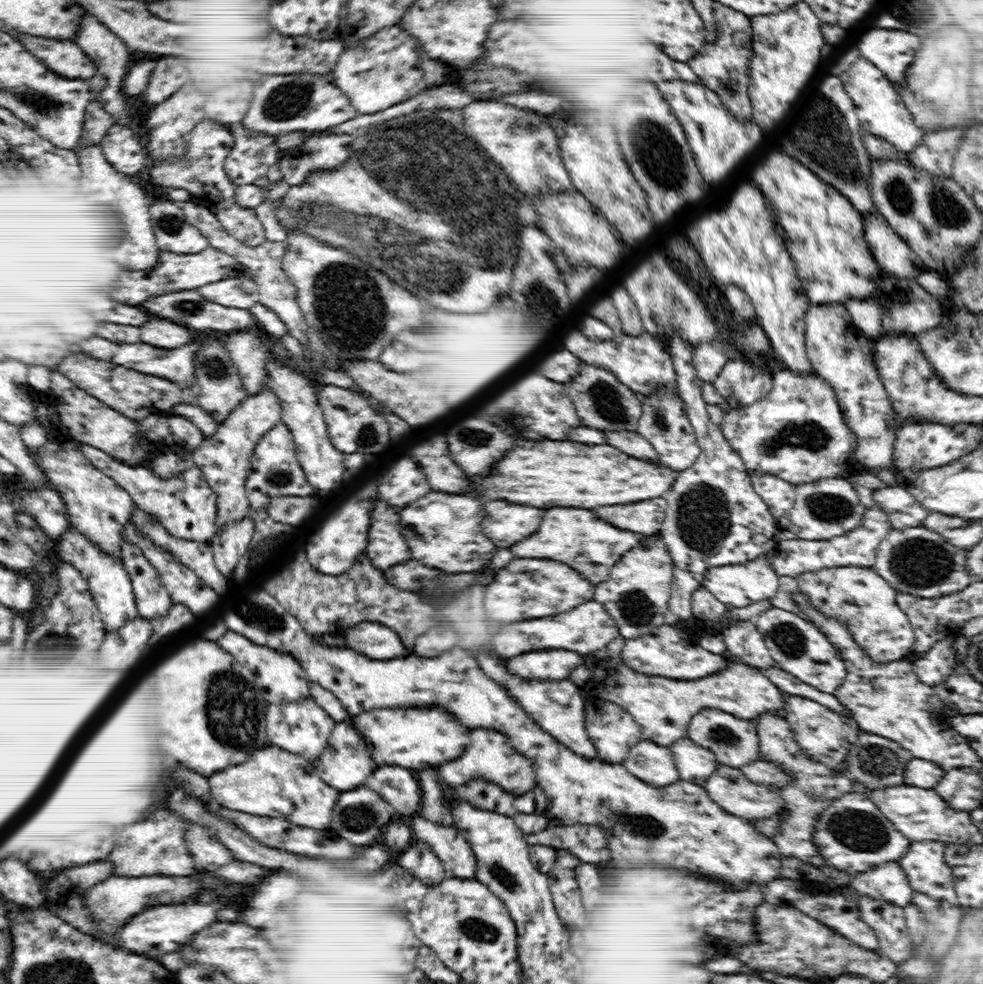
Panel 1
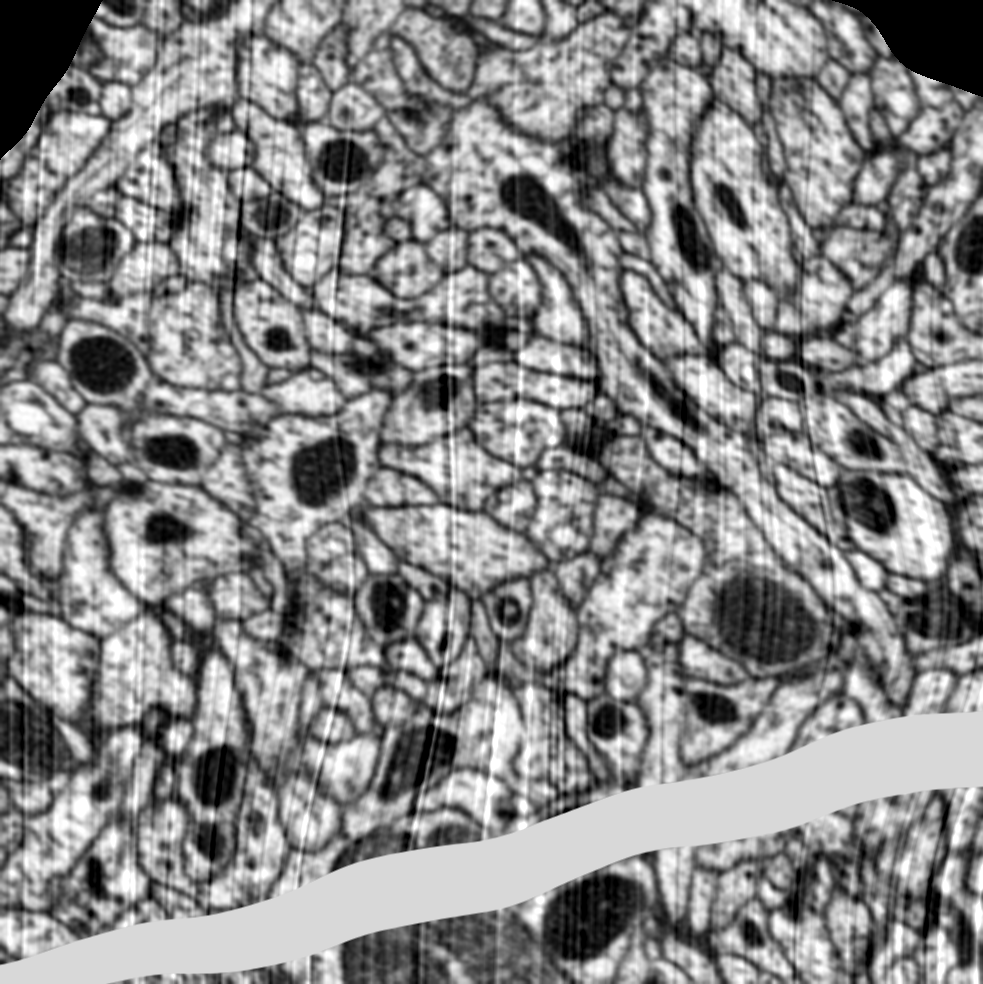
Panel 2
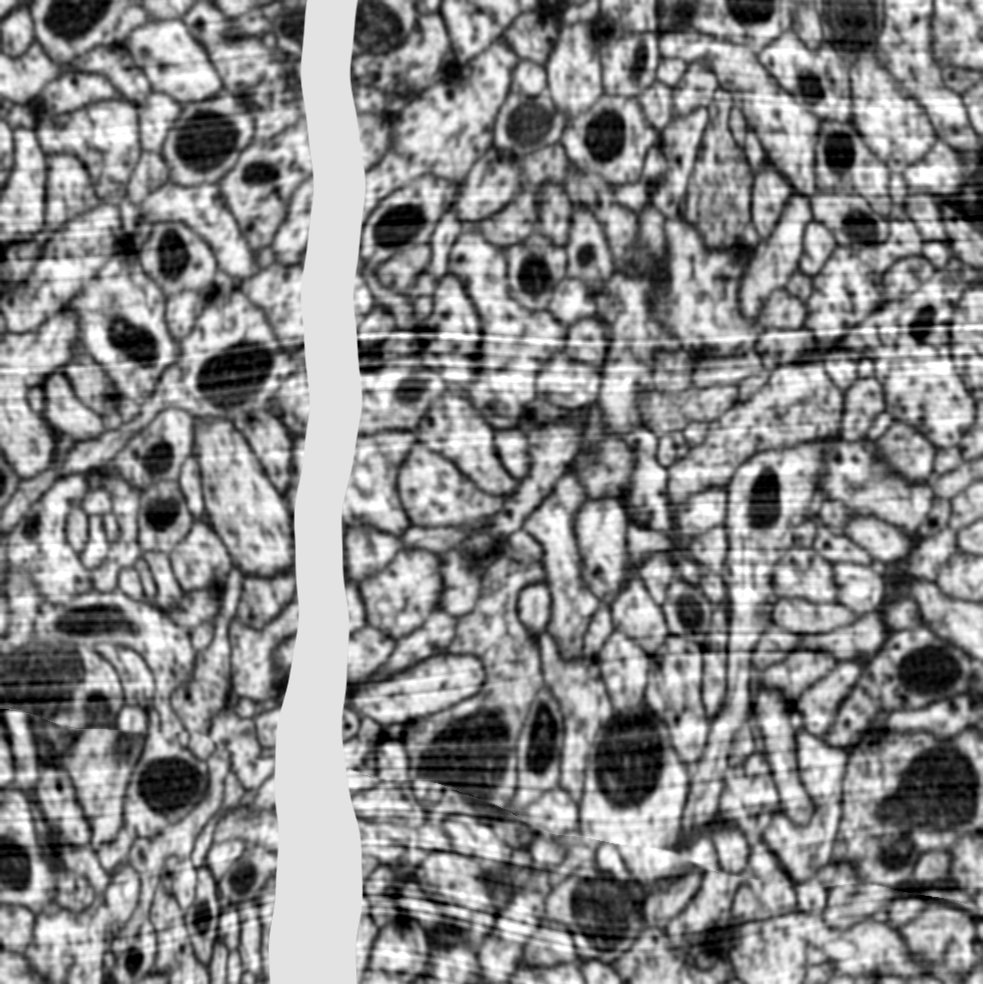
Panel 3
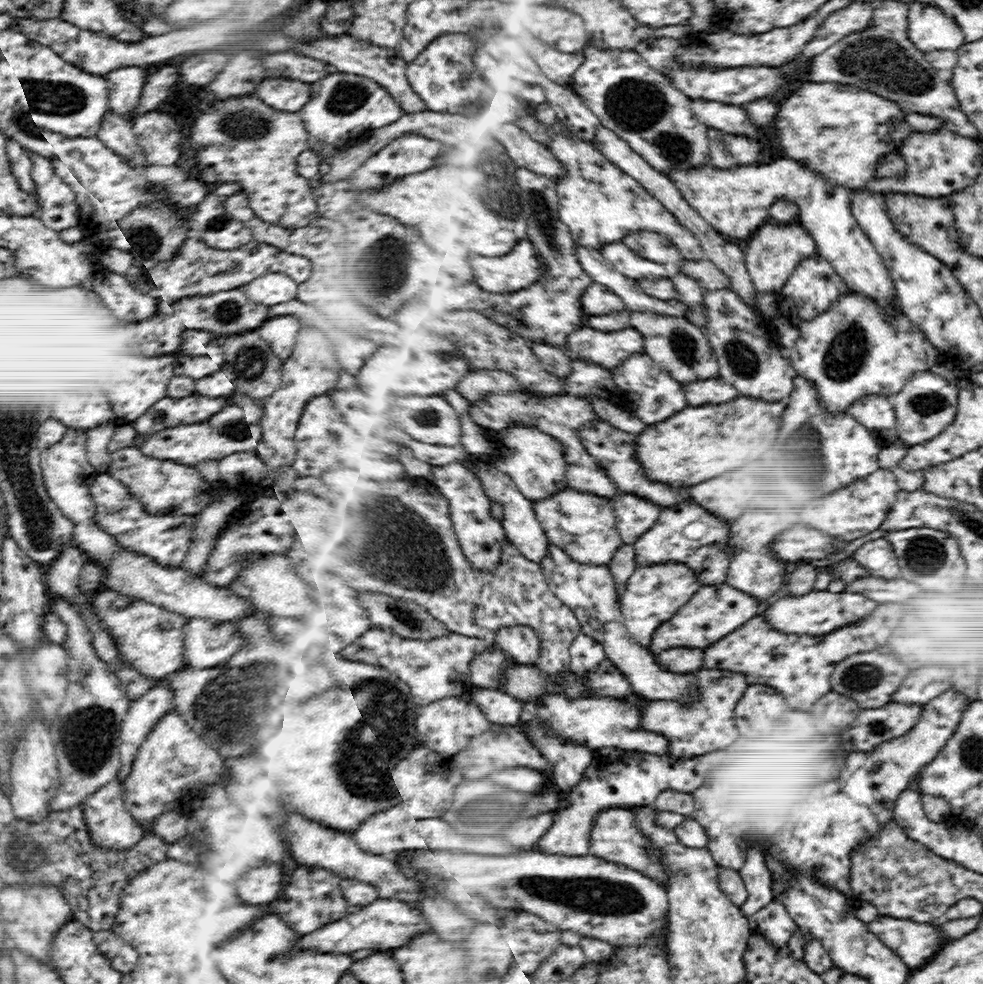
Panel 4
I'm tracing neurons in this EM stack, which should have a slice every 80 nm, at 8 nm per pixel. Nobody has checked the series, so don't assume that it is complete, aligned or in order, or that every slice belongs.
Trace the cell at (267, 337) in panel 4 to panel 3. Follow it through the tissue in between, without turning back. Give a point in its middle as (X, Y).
(220, 856)

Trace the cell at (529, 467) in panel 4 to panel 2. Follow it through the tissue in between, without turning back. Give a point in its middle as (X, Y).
(575, 577)

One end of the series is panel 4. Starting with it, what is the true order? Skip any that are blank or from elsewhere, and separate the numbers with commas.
4, 3, 1, 2

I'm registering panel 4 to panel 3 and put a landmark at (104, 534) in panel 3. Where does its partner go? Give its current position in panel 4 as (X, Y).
(651, 281)

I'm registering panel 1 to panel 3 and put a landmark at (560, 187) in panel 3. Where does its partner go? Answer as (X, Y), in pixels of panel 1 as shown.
(812, 779)

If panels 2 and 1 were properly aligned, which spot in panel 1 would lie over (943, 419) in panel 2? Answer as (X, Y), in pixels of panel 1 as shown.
(177, 865)

